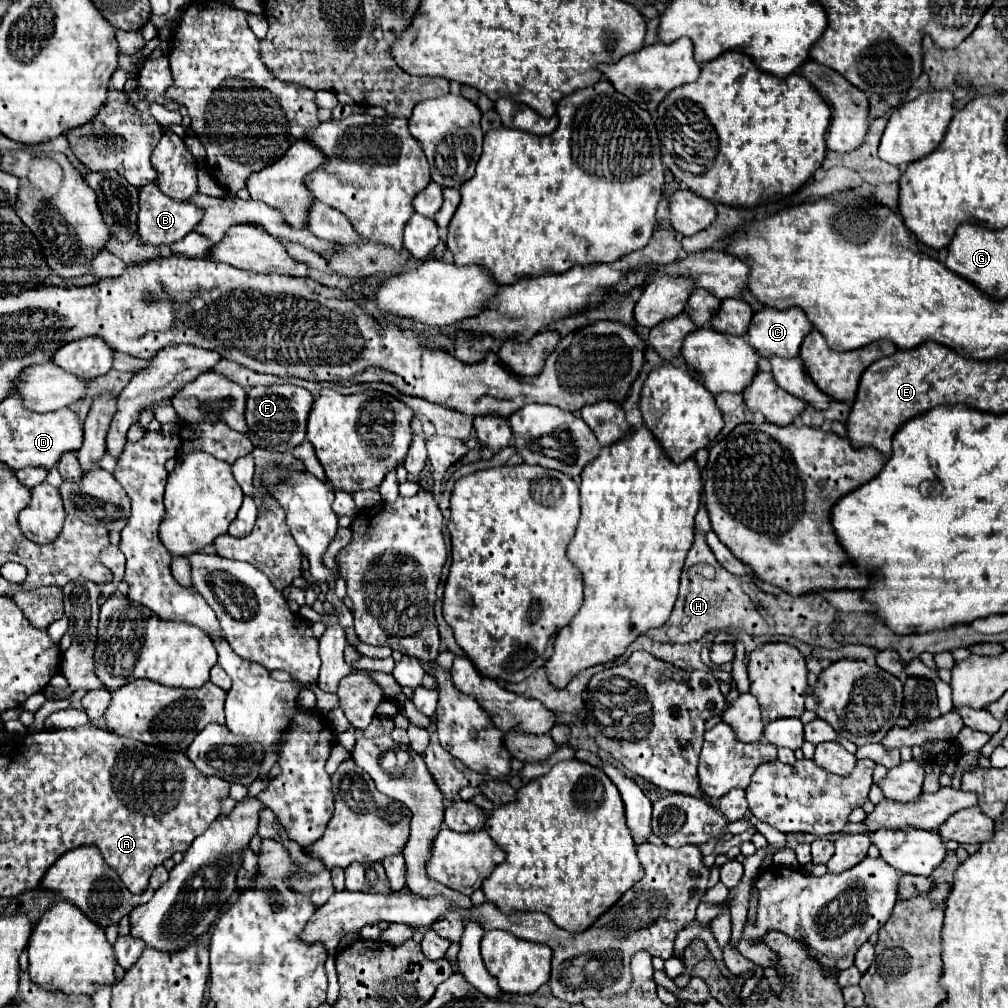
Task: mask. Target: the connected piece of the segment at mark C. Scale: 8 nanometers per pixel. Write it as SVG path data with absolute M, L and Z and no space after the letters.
M765 306L763 310L755 312L747 340L765 358L771 354L781 358L795 358L799 356L803 338L811 330L813 324L801 308L791 306L787 310L777 310Z

